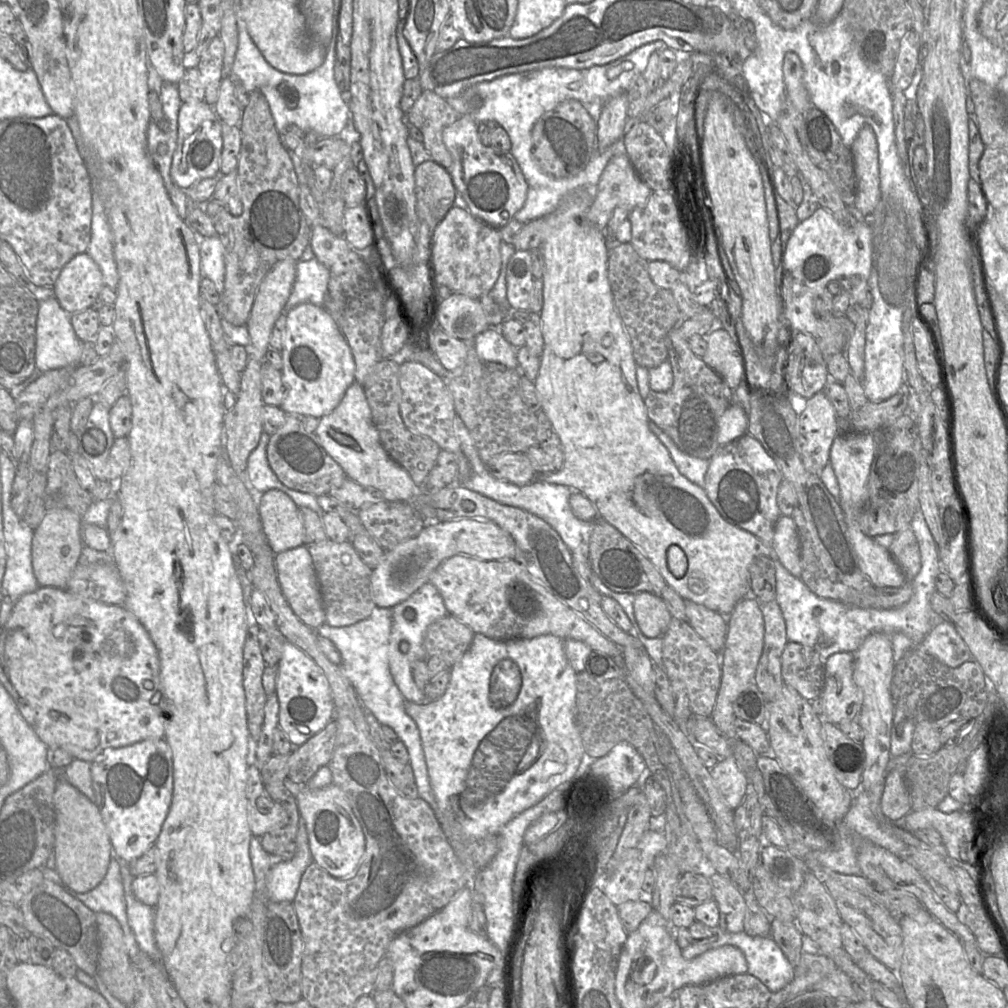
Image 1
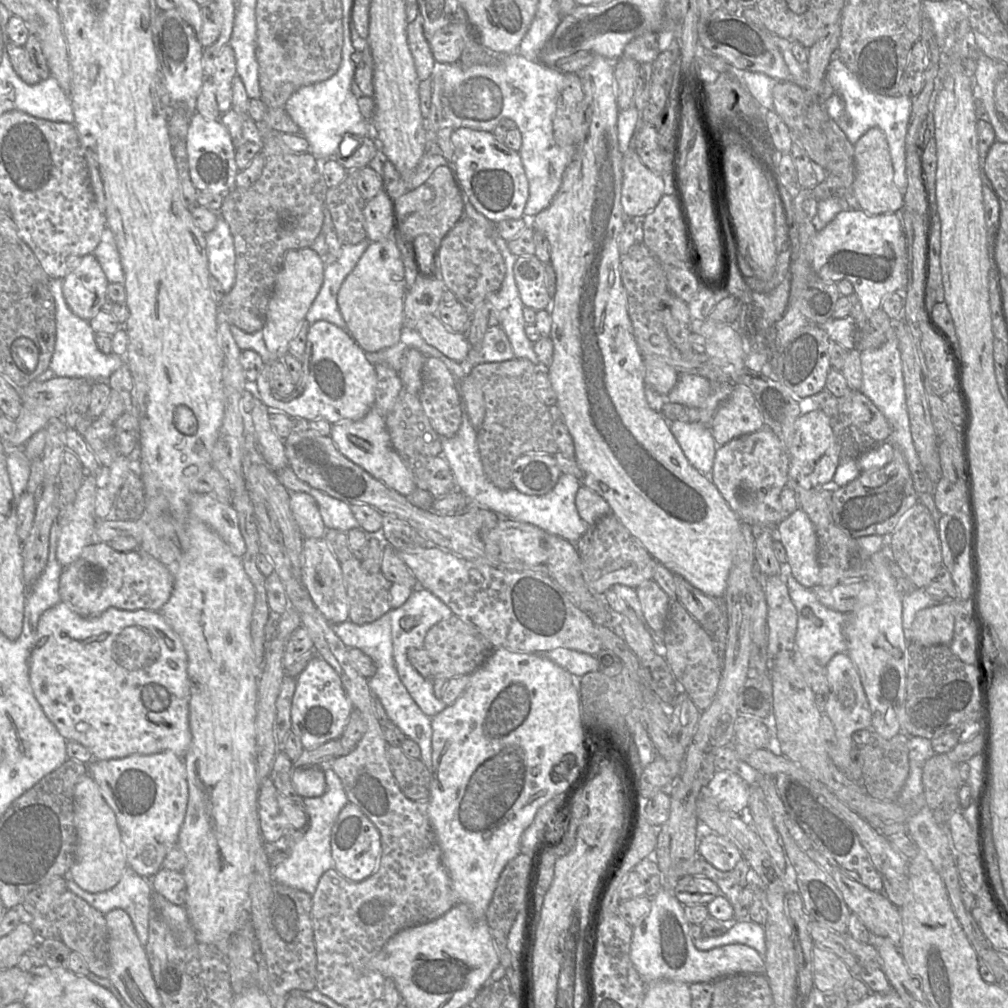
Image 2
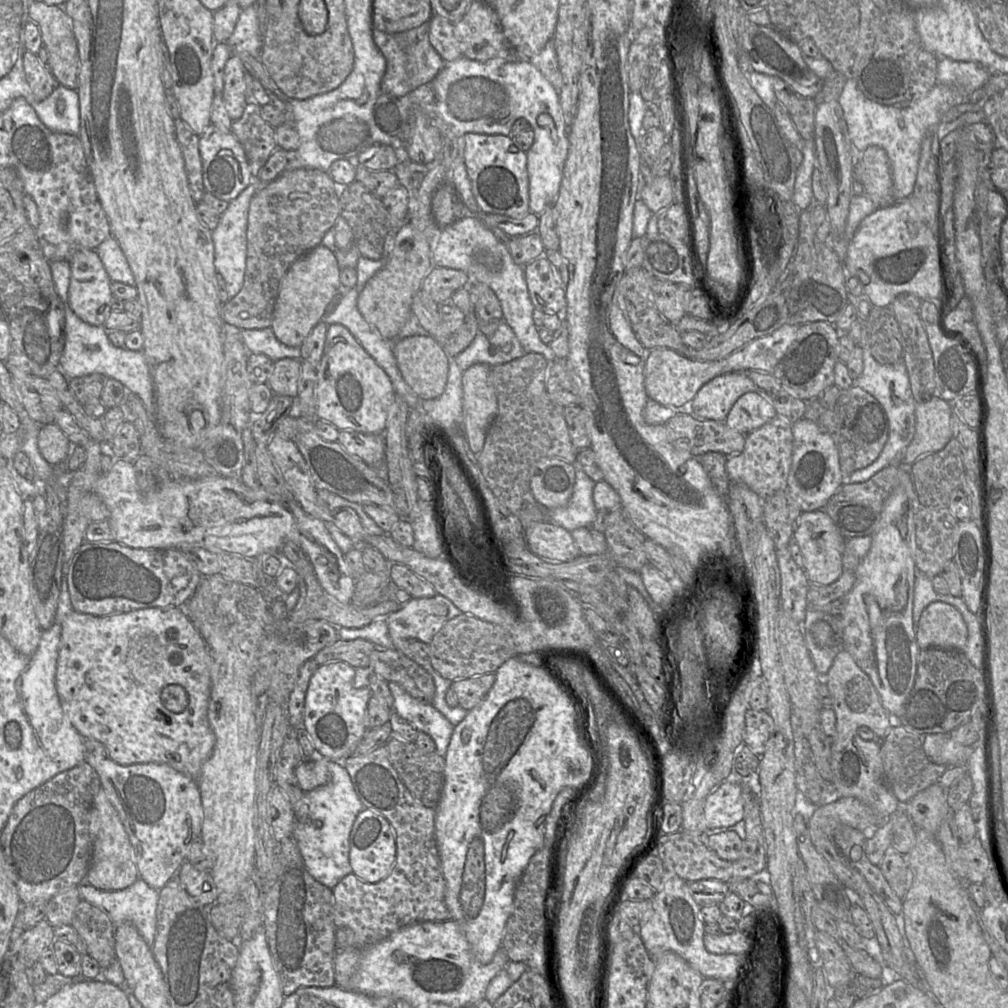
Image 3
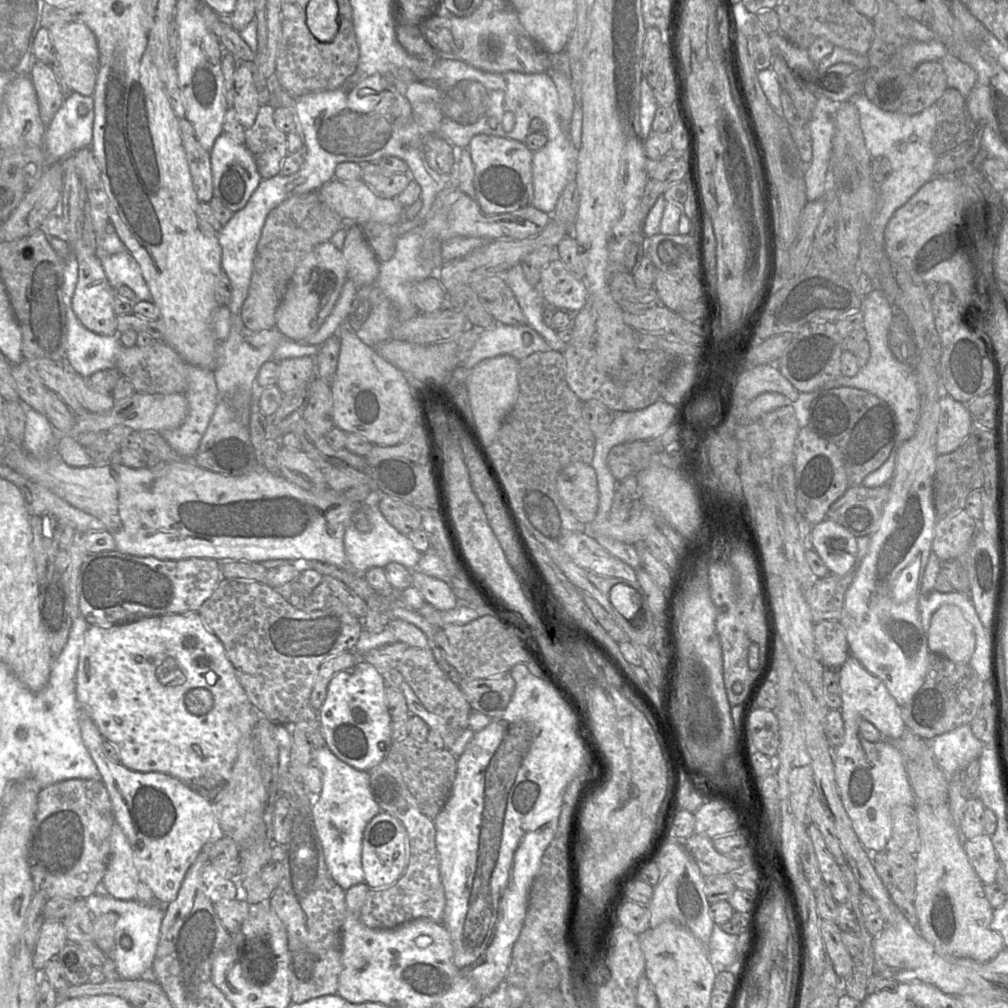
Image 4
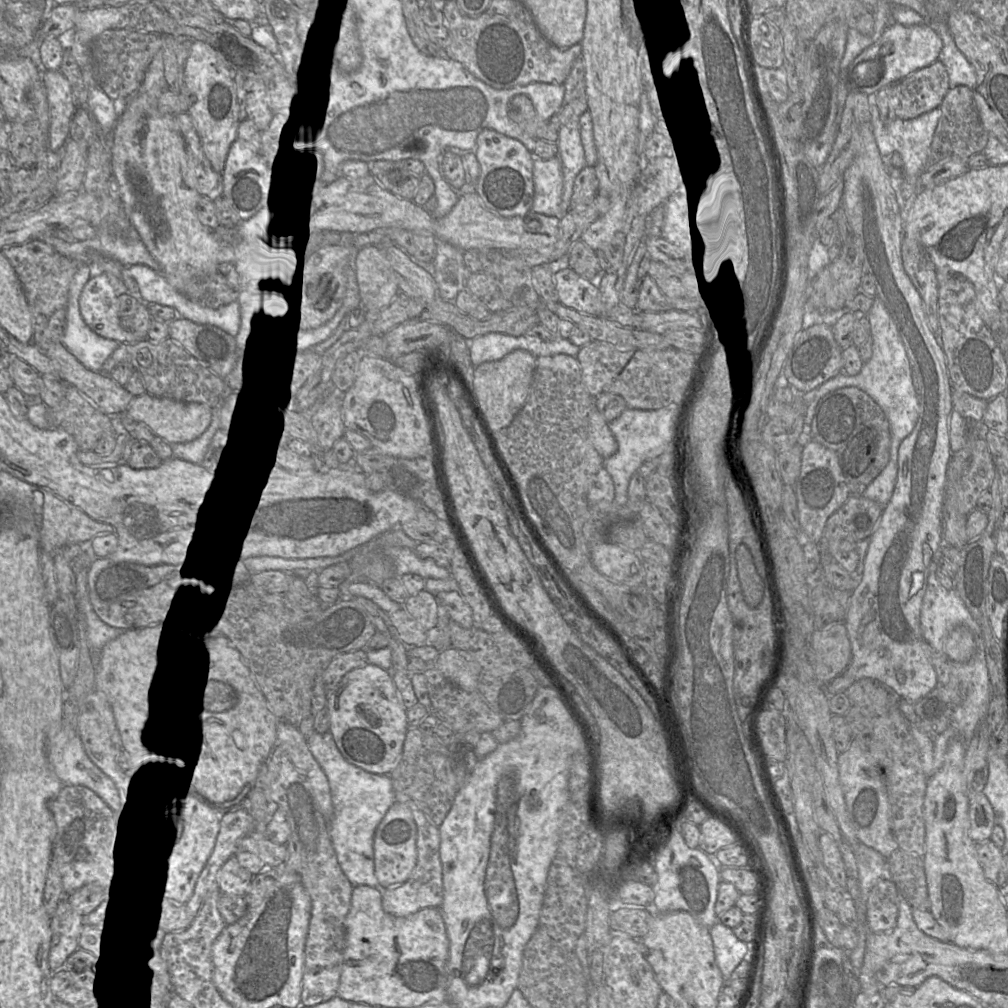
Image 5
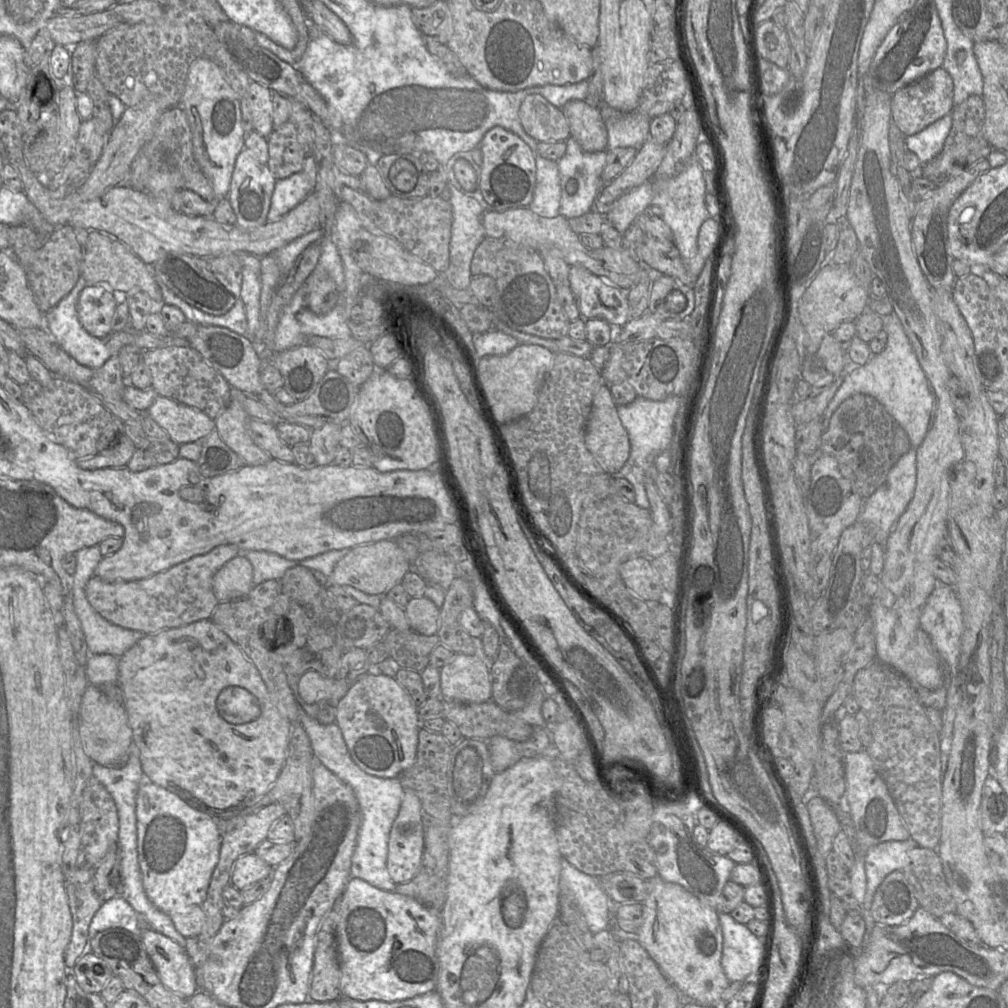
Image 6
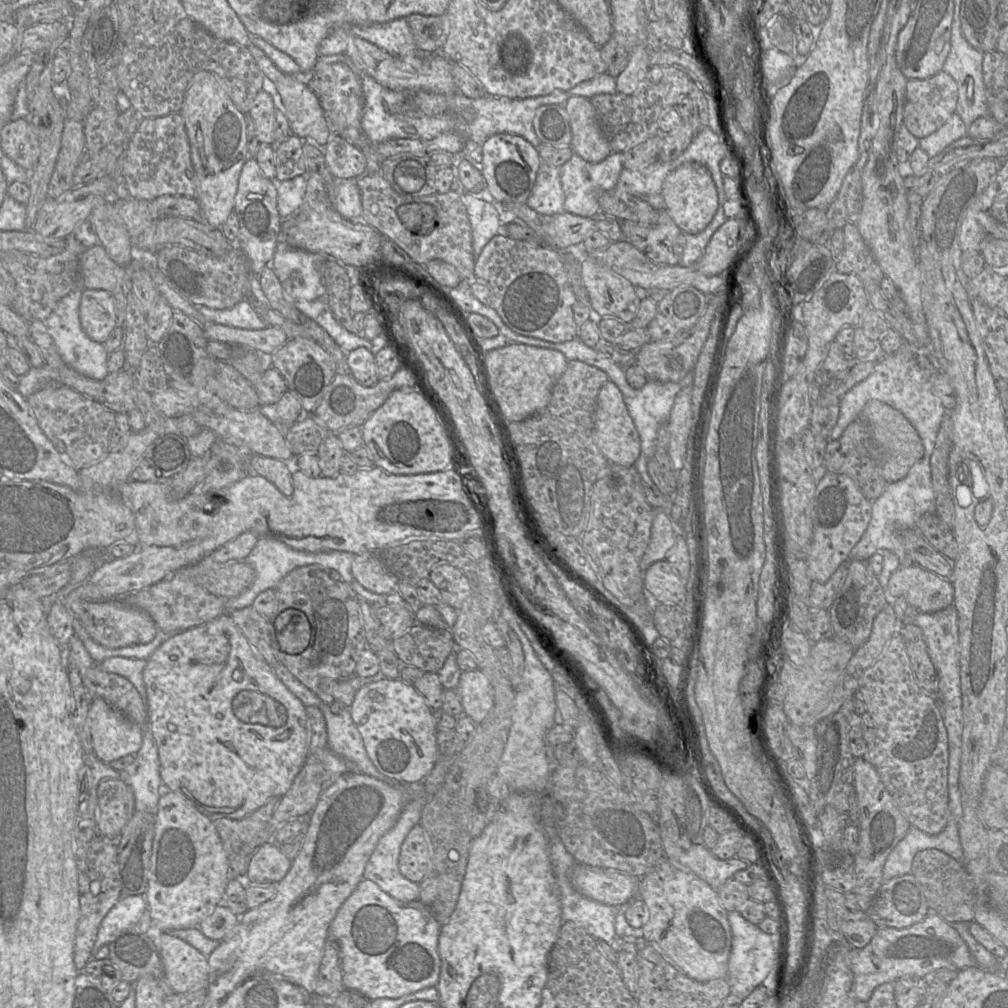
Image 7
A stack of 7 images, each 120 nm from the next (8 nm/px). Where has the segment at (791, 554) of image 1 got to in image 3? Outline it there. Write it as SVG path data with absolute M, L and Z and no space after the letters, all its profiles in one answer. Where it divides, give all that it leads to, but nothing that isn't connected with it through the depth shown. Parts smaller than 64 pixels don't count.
M824 510L803 512L800 515L792 541L803 555L803 569L812 585L826 586L834 583L842 575L846 540Z

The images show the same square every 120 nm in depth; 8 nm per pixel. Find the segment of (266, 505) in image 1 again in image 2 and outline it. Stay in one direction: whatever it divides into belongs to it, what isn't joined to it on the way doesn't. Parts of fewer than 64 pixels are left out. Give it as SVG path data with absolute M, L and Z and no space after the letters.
M290 493L290 507L304 538L323 538L326 528L315 499L306 493Z

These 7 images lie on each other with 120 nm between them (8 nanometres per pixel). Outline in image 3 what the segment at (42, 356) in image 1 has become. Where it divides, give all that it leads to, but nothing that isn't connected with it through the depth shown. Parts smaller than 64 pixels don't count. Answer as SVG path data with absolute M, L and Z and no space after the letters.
M68 260L51 261L51 273L56 291L65 309L65 346L61 355L59 369L69 379L91 374L100 374L106 378L120 381L130 393L138 396L147 412L154 415L156 411L155 393L151 374L142 351L115 347L108 338L104 327L90 325L82 321L72 310L69 303L69 285L71 265Z

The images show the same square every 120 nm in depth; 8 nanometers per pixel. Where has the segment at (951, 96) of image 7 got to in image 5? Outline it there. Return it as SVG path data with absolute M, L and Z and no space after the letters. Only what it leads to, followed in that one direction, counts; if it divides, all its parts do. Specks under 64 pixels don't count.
M938 60L894 83L892 108L897 119L914 119L939 108L949 89L948 72Z

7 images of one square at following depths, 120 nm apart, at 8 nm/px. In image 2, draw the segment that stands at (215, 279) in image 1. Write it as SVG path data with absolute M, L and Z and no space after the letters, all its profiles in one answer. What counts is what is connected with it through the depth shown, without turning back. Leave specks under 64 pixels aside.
M219 213L215 228L206 233L205 238L210 275L219 281L227 294L236 280L236 253L230 227Z

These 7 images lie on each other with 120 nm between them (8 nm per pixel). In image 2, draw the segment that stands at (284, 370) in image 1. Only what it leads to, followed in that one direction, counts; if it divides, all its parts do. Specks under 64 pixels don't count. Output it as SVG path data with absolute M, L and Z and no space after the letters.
M325 320L309 326L303 364L303 376L296 390L288 398L279 398L272 388L270 376L265 376L265 386L257 387L257 396L263 404L282 410L291 417L308 421L321 419L331 424L342 420L360 420L374 406L377 374L364 350L346 329Z

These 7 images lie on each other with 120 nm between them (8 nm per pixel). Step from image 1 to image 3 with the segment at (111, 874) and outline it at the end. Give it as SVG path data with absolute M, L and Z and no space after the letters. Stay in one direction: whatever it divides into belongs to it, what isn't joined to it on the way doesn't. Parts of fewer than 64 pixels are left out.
M139 878L128 888L119 891L101 891L87 883L78 886L81 900L85 900L100 909L112 920L114 926L123 921L130 921L138 930L146 944L151 948L155 941L156 934L156 910L159 899L159 892Z

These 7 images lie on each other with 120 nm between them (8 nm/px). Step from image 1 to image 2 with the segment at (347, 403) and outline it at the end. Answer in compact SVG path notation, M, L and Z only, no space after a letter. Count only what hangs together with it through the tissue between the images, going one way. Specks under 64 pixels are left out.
M374 406L360 420L342 420L332 424L329 436L346 458L388 487L404 496L411 495L417 489L413 474L393 447L384 417Z

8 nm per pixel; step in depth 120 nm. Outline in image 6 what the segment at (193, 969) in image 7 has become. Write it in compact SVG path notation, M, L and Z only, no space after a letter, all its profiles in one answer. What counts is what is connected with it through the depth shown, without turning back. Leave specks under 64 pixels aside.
M151 928L142 932L142 941L162 983L171 991L190 998L199 991L194 968L183 946Z

